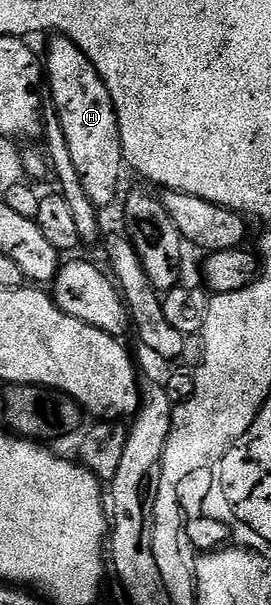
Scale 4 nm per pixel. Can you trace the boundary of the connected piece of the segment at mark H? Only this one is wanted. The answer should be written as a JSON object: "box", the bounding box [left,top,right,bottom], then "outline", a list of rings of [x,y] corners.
{"box":[46,34,125,209],"outline":[[[57,34],[48,43],[46,55],[46,91],[52,94],[51,106],[56,108],[70,145],[70,157],[80,178],[86,197],[97,209],[105,209],[116,199],[120,187],[120,167],[125,166],[118,117],[114,101],[92,62],[65,35]]]}

